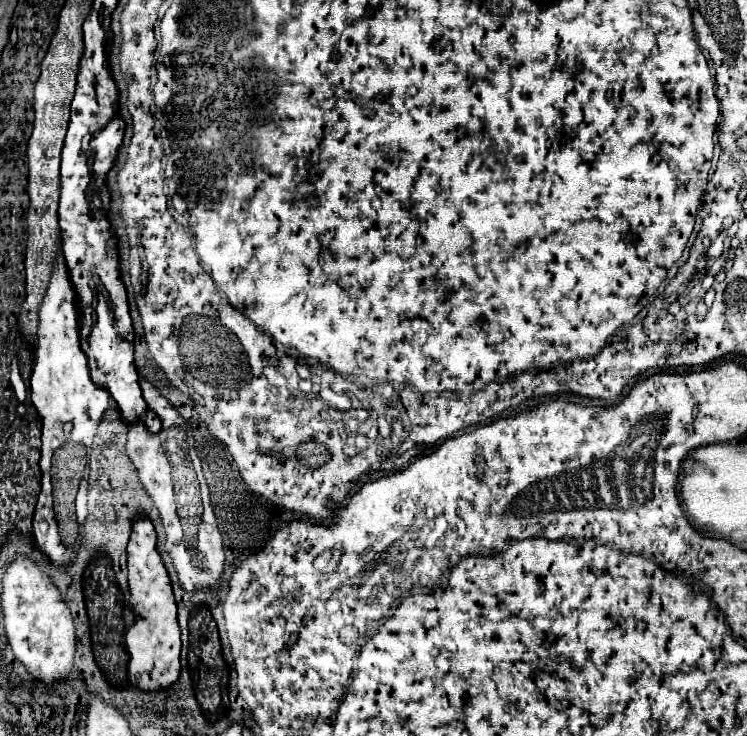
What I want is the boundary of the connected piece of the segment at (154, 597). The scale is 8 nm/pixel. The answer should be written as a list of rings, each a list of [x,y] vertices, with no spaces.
[[[137,514],[131,522],[131,538],[127,544],[127,570],[129,570],[129,592],[131,610],[135,622],[125,634],[125,644],[129,650],[129,680],[137,688],[163,690],[177,682],[179,678],[179,624],[177,624],[177,604],[171,590],[171,578],[157,550],[157,532],[153,522],[145,514]]]

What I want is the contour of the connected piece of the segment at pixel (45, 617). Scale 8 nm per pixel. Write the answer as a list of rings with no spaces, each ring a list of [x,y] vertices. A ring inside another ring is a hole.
[[[17,554],[7,564],[3,572],[1,606],[3,606],[3,622],[9,646],[15,658],[25,664],[29,674],[41,680],[43,684],[53,684],[65,678],[73,670],[73,654],[75,654],[73,618],[57,586],[33,558]]]

